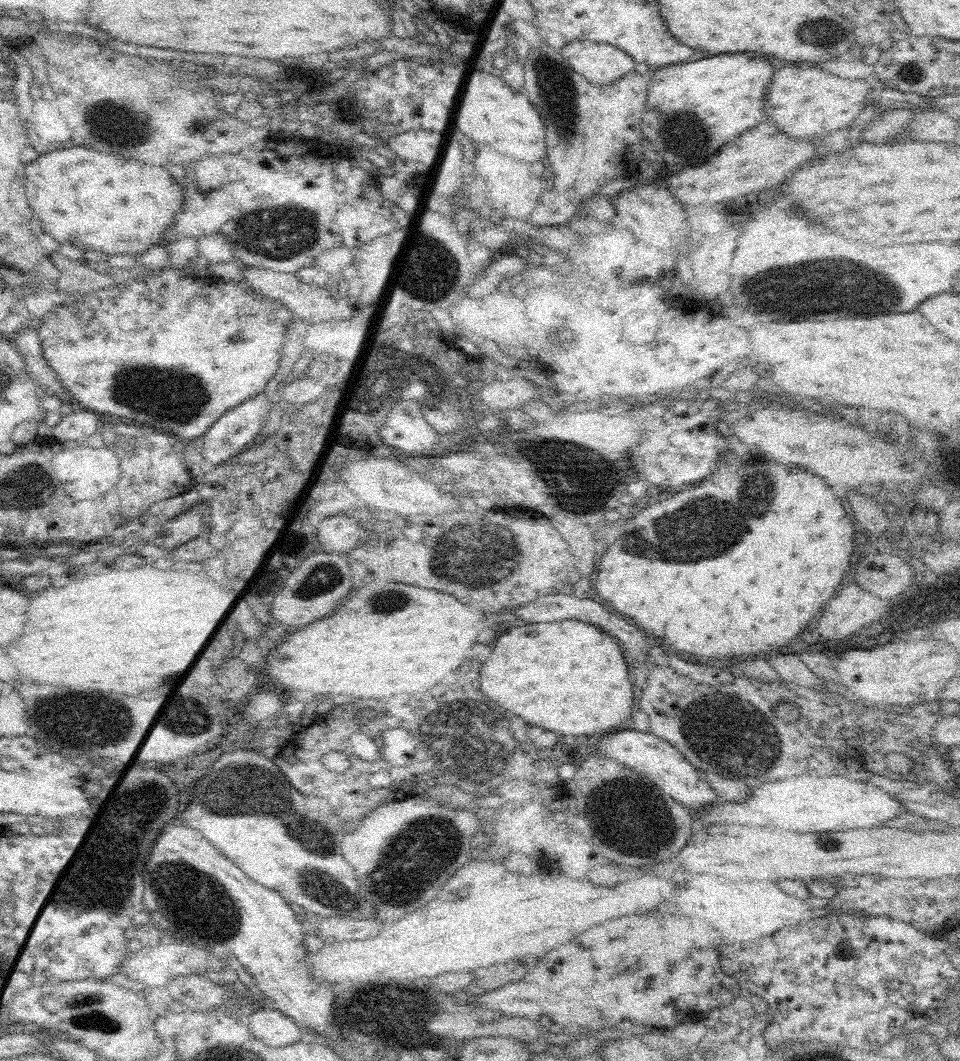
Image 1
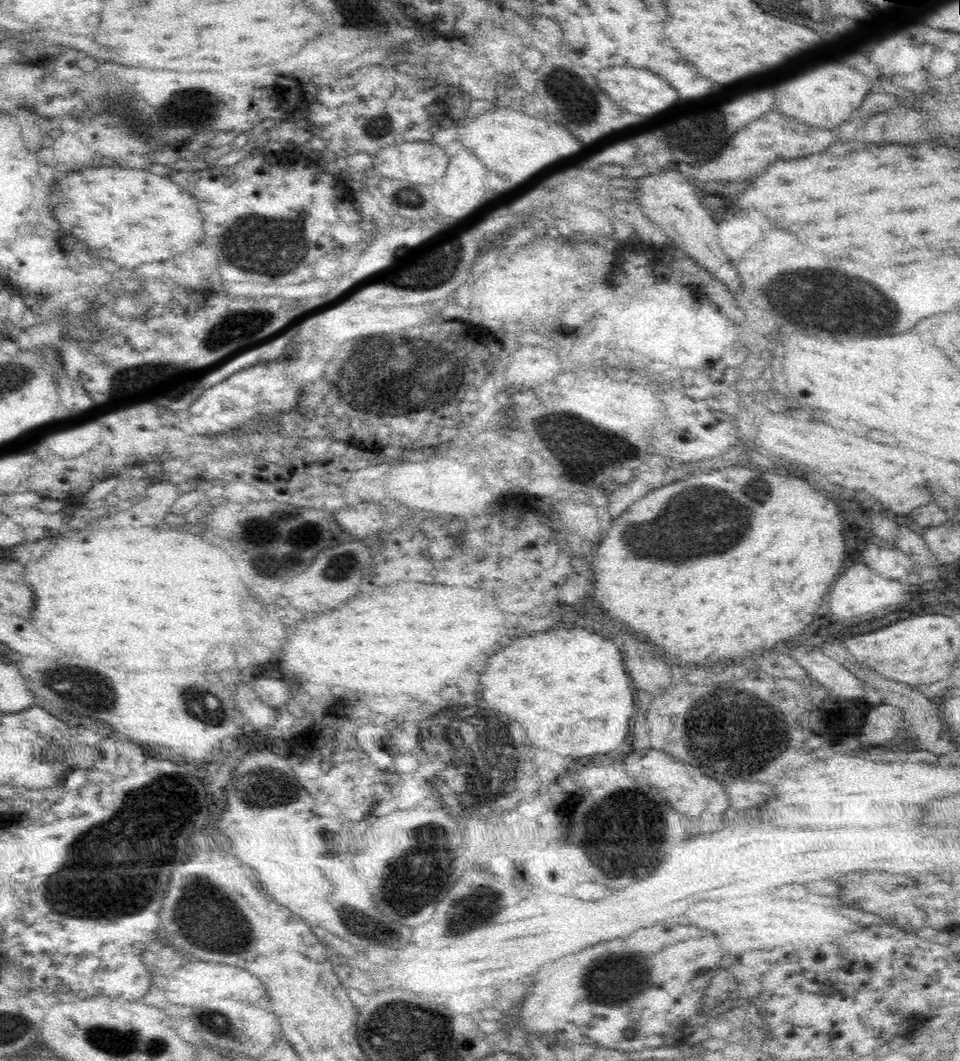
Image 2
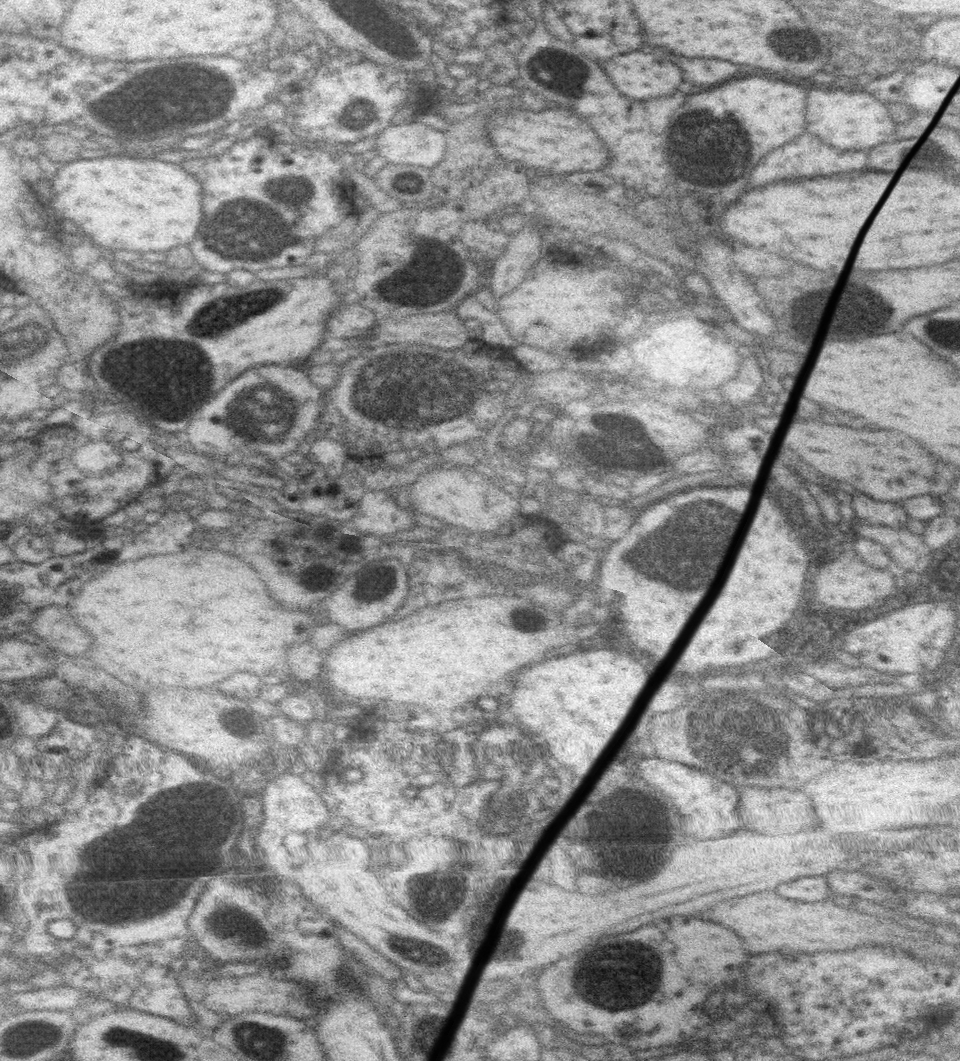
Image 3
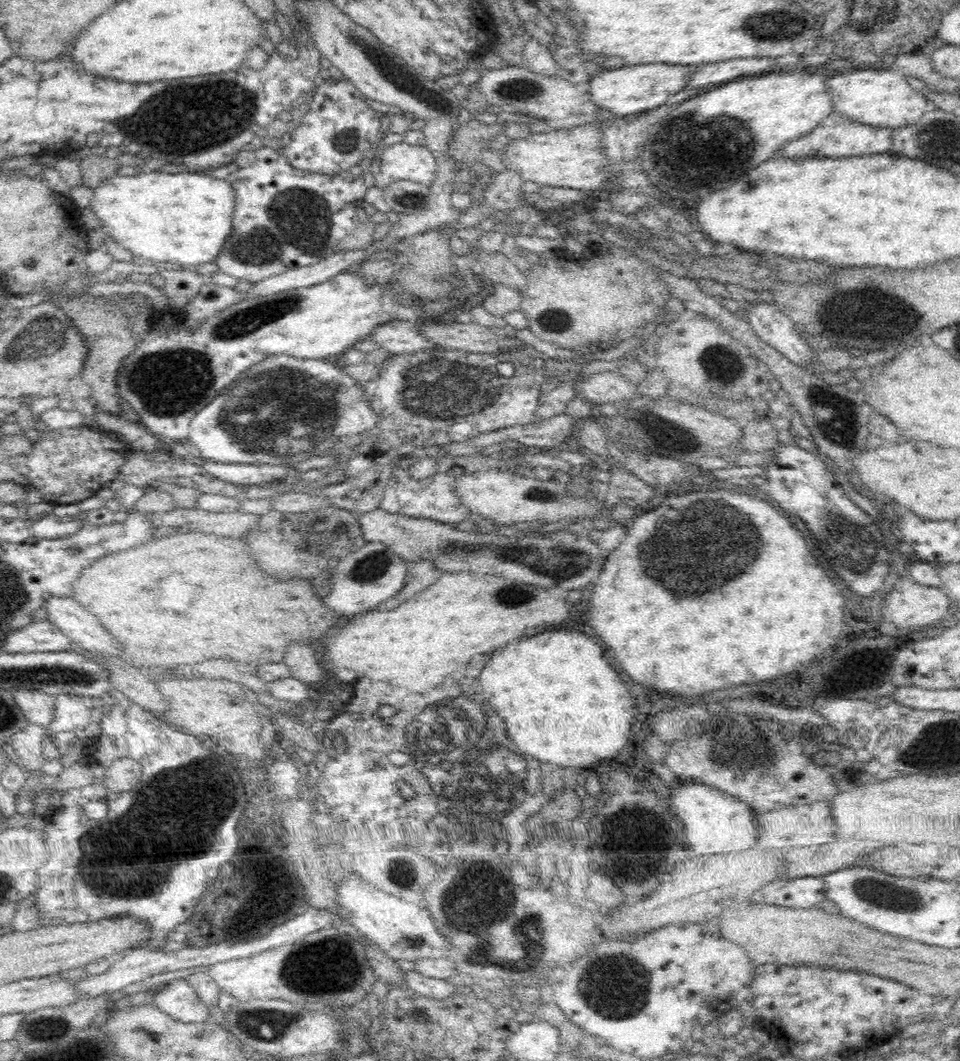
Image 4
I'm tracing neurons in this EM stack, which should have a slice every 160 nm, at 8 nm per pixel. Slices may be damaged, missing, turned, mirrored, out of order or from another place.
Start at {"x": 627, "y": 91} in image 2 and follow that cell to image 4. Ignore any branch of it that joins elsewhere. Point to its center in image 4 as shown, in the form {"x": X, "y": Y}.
{"x": 627, "y": 92}

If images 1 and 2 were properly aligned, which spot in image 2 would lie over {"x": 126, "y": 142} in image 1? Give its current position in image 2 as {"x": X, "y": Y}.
{"x": 138, "y": 155}

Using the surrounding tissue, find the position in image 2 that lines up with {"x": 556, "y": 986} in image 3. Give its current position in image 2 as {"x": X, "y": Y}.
{"x": 558, "y": 988}

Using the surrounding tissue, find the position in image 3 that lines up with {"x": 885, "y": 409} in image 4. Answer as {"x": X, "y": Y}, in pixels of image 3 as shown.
{"x": 848, "y": 390}

